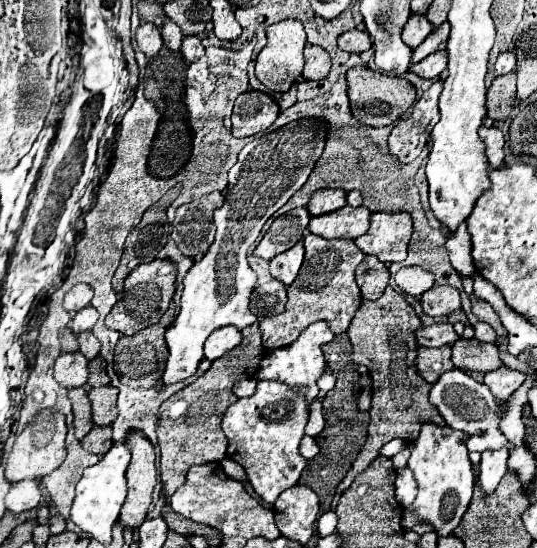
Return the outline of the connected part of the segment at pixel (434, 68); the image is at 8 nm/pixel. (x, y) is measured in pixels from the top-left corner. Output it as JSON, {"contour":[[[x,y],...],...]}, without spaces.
{"contour":[[[433,52],[433,54],[429,54],[427,58],[423,58],[417,66],[413,66],[413,72],[415,72],[417,76],[429,78],[429,80],[439,78],[439,74],[447,68],[445,58],[447,58],[445,52]]]}

